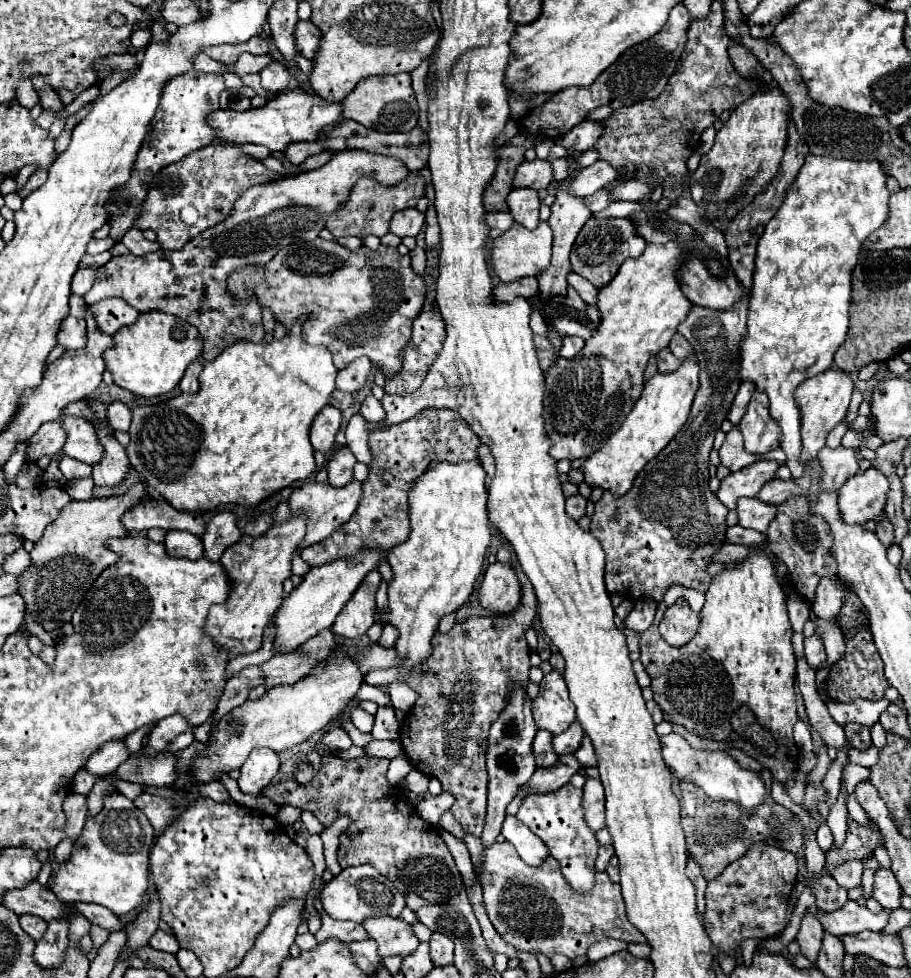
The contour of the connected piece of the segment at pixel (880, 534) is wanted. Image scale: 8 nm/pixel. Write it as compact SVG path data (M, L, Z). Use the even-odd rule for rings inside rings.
M883 518L883 520L877 524L875 534L877 534L877 538L883 542L883 546L887 546L887 548L894 543L893 526L887 518Z

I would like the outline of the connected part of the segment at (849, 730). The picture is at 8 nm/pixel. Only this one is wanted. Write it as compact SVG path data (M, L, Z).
M847 724L843 726L845 734L847 734L847 740L853 748L857 750L867 750L871 746L871 734L869 734L869 728L861 728L859 724Z

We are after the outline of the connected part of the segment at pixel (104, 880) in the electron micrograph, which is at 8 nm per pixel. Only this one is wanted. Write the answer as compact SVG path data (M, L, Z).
M113 790L109 794L109 798L105 798L105 806L103 806L101 814L97 814L97 818L87 818L83 832L79 834L79 838L73 844L69 860L63 864L57 864L51 854L49 860L51 860L53 874L49 880L49 888L55 892L55 896L59 900L63 900L67 904L95 902L95 904L109 908L117 916L125 916L143 904L143 896L149 888L149 848L151 848L151 842L153 842L151 822L145 818L145 814L141 814L141 810L135 808L135 804L131 800L127 800L123 794Z

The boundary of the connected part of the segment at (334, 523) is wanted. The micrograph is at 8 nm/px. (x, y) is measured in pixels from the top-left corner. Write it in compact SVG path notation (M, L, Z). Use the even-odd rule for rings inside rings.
M353 480L343 488L333 488L321 482L307 482L301 488L297 488L289 498L289 508L291 508L291 514L297 514L297 510L305 510L307 514L307 534L305 534L305 542L301 542L301 548L313 546L329 538L333 530L337 530L341 524L345 524L353 516L353 510L357 508L359 498L361 498L361 482L357 480Z

